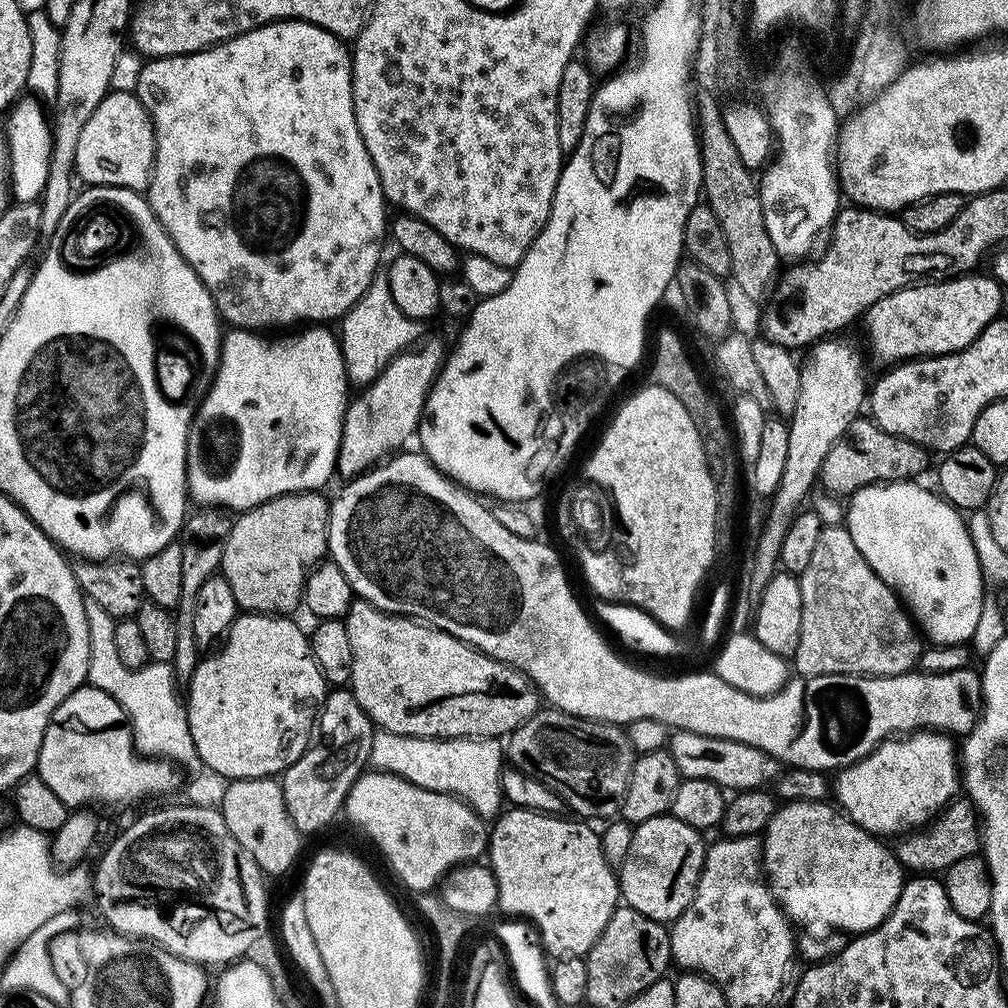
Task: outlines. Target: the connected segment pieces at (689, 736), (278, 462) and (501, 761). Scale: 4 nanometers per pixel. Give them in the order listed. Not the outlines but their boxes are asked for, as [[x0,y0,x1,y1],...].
[[666,731,782,793],[188,326,350,513],[368,730,506,822]]

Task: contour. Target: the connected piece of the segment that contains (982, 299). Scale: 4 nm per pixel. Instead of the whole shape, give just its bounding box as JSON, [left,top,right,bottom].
[862,274,1005,366]

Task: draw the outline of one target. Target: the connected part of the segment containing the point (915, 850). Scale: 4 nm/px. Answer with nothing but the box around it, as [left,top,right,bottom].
[894,798,982,874]

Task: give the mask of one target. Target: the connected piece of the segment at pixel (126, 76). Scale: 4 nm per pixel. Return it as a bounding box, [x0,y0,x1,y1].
[75,50,156,193]

